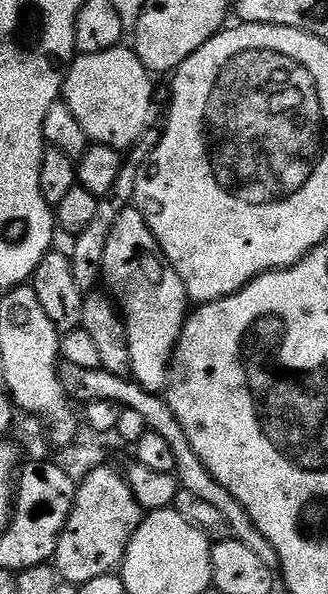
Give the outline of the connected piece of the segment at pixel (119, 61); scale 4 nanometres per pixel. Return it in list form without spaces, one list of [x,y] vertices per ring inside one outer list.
[[[117,47],[101,53],[85,53],[77,56],[68,69],[64,79],[63,104],[72,112],[72,118],[78,122],[85,137],[95,144],[108,145],[111,149],[128,151],[135,146],[141,137],[145,136],[148,116],[152,113],[152,81],[153,74],[138,59],[138,55],[131,49]]]

